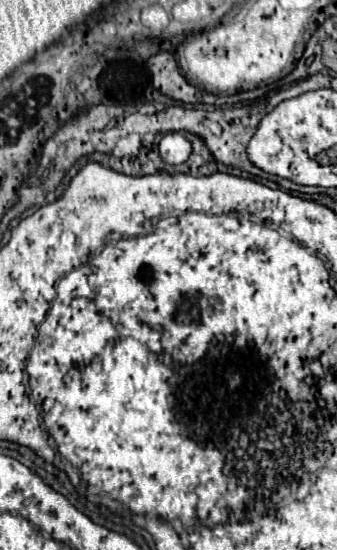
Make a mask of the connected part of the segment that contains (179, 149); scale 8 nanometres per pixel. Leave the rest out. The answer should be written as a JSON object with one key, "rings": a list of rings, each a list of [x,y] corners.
{"rings":[[[166,133],[160,141],[160,157],[170,165],[184,163],[192,153],[192,143],[182,133]]]}

